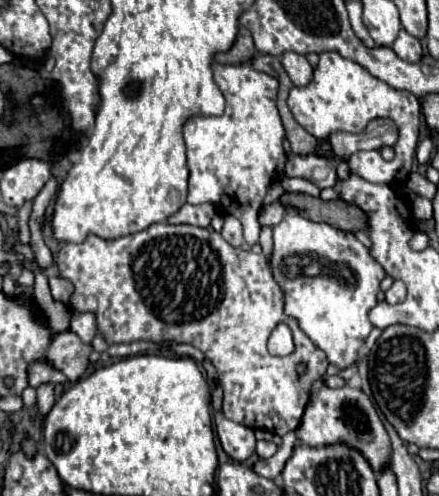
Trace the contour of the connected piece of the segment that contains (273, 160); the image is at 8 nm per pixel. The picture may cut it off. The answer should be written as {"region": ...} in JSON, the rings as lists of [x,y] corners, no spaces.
{"region":[[[213,64],[213,74],[219,90],[225,96],[227,108],[219,118],[191,118],[185,124],[185,144],[187,144],[187,162],[189,162],[189,204],[205,204],[211,202],[221,208],[221,214],[231,214],[243,224],[243,234],[247,244],[259,242],[259,212],[263,206],[263,198],[272,182],[281,181],[285,177],[287,155],[283,149],[285,130],[277,112],[277,80],[253,70],[251,64],[235,64],[223,66]]]}

